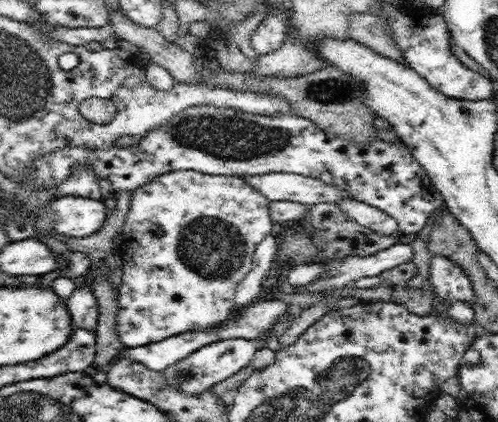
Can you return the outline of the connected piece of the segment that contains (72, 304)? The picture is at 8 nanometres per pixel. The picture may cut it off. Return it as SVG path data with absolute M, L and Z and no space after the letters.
M77 288L67 300L67 310L70 312L75 328L95 332L100 312L97 300L89 288Z

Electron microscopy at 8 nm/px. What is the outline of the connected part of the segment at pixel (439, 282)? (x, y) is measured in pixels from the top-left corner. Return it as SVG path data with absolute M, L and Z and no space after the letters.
M434 255L430 265L430 283L435 289L436 301L452 306L466 302L474 306L476 294L462 267L448 257Z

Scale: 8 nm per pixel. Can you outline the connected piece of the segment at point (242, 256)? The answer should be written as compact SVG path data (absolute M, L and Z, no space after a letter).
M174 170L169 173L160 174L150 180L150 182L132 191L128 216L126 216L126 222L124 222L124 226L122 226L122 232L118 239L121 245L119 252L124 262L124 275L118 293L119 310L116 328L119 340L126 348L150 345L151 343L183 334L184 332L197 332L197 330L214 328L214 326L218 326L218 324L225 322L231 314L234 313L233 307L238 284L242 282L245 276L252 270L251 266L253 265L253 256L256 246L272 232L269 202L270 200L257 190L254 190L251 184L248 184L242 176L204 174L196 170Z

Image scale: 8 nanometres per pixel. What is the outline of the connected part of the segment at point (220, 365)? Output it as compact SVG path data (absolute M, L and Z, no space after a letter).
M228 338L218 342L212 342L196 352L192 352L188 357L172 363L163 370L166 382L170 386L175 386L176 390L184 394L202 394L204 390L212 388L218 382L230 378L245 366L251 364L254 354L264 348L262 339L248 340L242 338Z

